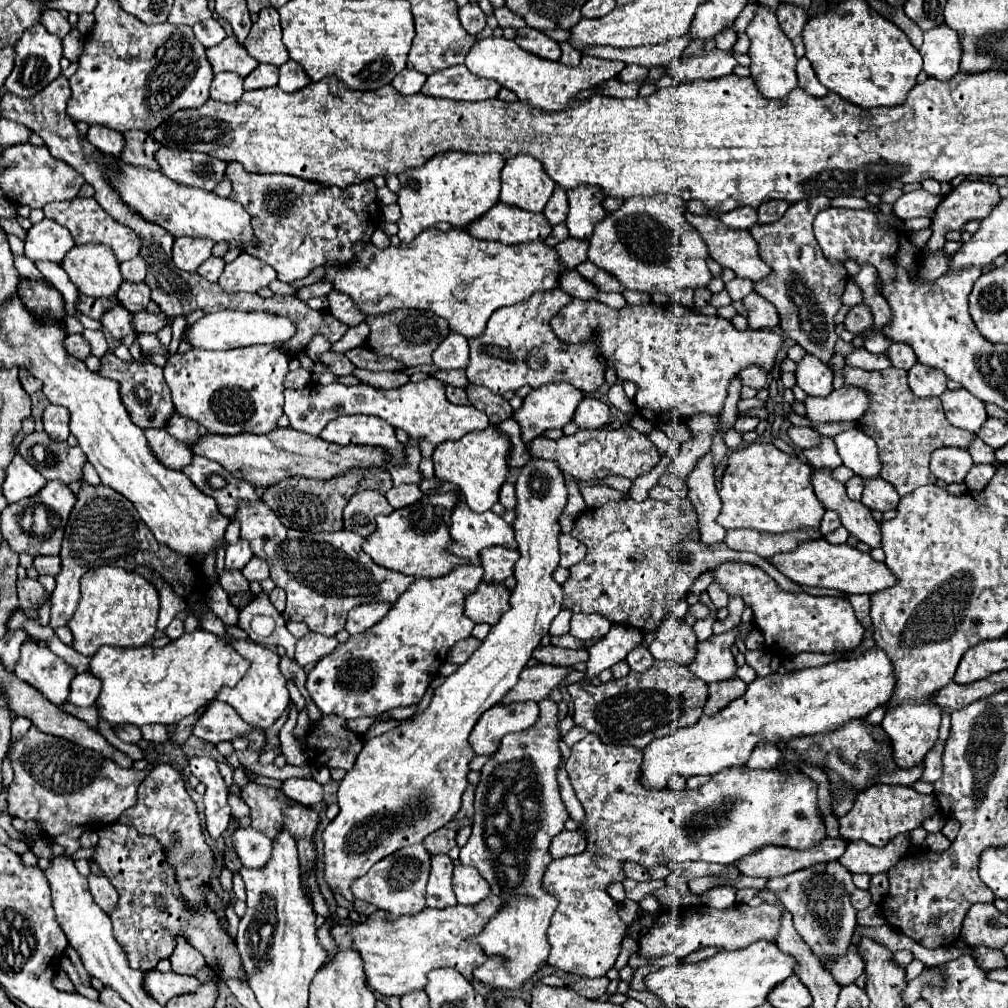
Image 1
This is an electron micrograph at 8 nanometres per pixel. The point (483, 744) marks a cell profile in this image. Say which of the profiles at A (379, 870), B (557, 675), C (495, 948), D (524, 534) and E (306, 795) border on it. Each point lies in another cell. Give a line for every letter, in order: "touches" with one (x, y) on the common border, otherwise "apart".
A: apart
B: touches (518, 702)
C: touches (518, 731)
D: touches (474, 726)
E: apart

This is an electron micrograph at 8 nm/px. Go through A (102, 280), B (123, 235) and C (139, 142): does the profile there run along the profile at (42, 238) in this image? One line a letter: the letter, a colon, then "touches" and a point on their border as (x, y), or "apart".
A: touches (66, 253)
B: touches (64, 227)
C: apart

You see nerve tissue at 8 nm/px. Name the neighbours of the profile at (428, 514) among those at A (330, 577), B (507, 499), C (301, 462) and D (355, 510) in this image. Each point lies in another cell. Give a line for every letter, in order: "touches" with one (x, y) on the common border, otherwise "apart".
A: touches (381, 565)
B: apart
C: apart
D: touches (375, 519)

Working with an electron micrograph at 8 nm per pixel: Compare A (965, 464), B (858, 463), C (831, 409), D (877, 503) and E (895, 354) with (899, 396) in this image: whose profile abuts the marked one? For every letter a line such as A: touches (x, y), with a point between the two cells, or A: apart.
A: touches (938, 448)
B: touches (876, 445)
C: touches (869, 396)
D: touches (890, 485)
E: touches (899, 367)

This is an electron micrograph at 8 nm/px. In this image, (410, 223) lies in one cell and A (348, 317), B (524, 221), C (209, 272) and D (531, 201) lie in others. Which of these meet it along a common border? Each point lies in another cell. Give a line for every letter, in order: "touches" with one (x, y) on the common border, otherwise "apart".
A: apart
B: touches (482, 214)
C: apart
D: touches (501, 181)

